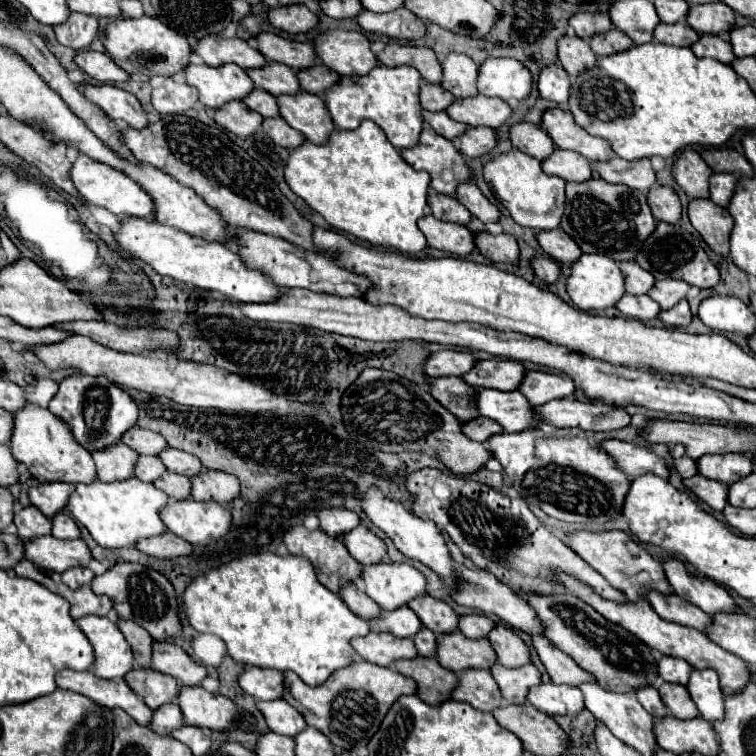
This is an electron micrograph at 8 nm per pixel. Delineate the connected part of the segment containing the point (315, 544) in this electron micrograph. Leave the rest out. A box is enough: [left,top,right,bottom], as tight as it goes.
[284,526,360,592]

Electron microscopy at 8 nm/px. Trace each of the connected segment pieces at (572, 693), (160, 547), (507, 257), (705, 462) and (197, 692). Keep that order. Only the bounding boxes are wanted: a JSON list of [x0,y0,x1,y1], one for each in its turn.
[[526,682,584,716],[136,532,192,558],[474,232,518,262],[698,454,754,484],[178,686,252,730]]

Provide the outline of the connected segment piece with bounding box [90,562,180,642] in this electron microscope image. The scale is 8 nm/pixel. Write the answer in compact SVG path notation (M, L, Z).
M118 562L110 570L106 570L102 576L94 576L90 586L94 594L104 594L112 600L112 606L120 618L134 620L136 624L146 628L154 640L160 640L160 642L168 640L172 634L180 630L176 592L162 574L158 574L156 570L148 566Z

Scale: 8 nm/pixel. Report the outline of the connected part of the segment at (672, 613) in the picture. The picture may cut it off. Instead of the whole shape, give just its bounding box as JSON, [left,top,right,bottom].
[646,590,710,630]

